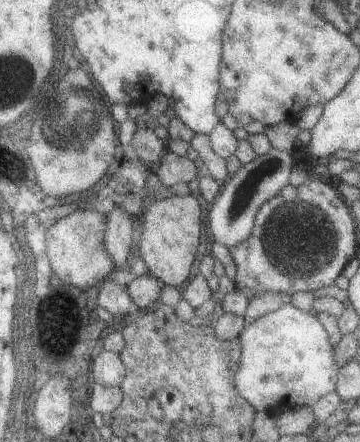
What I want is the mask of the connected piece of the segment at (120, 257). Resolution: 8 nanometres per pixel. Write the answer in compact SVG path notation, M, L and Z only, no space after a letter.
M119 206L111 209L105 217L102 243L106 254L110 256L113 269L116 269L126 264L131 247L131 232L136 222Z

